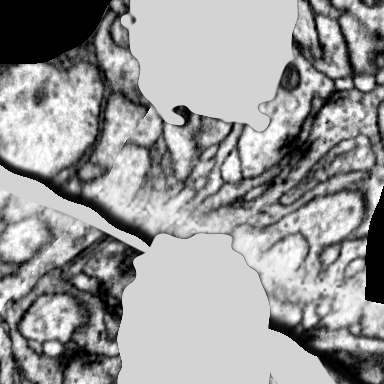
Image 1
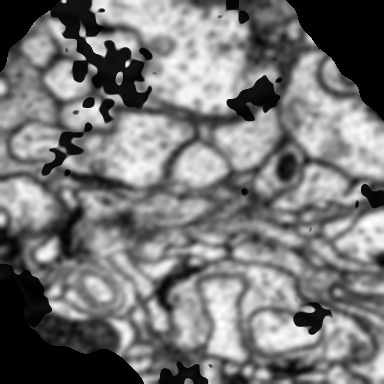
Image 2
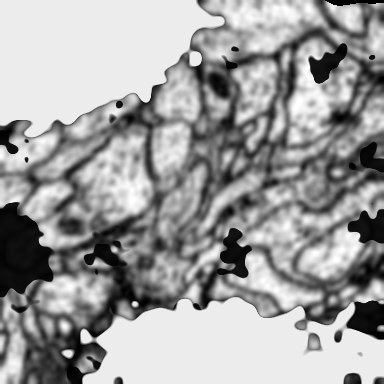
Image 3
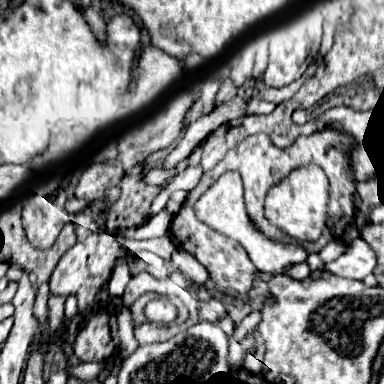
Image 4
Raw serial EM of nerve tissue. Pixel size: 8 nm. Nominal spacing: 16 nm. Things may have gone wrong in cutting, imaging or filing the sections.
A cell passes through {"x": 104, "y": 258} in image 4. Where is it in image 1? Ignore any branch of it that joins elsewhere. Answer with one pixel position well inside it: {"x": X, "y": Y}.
{"x": 53, "y": 317}

